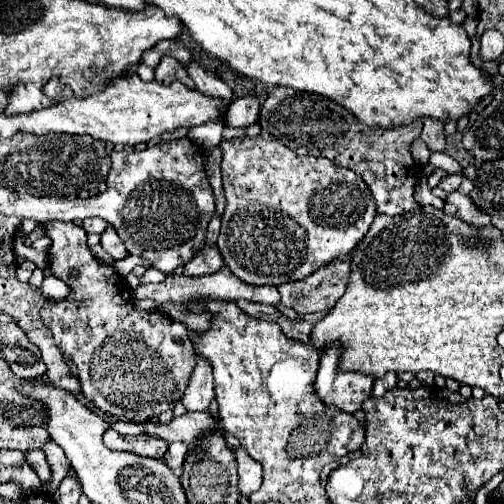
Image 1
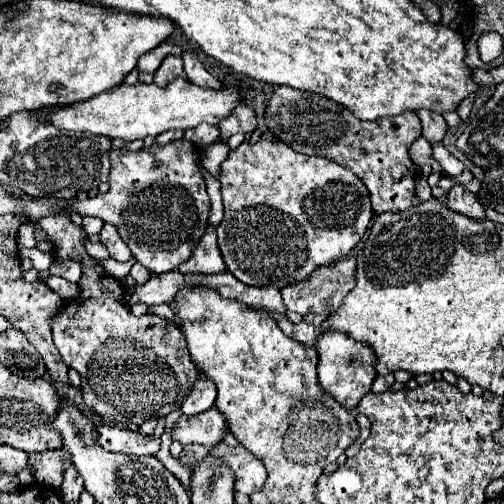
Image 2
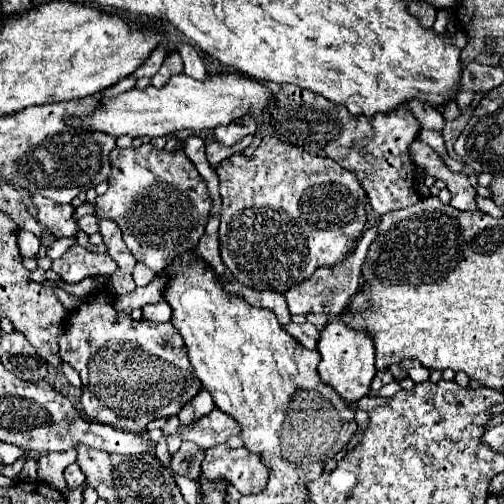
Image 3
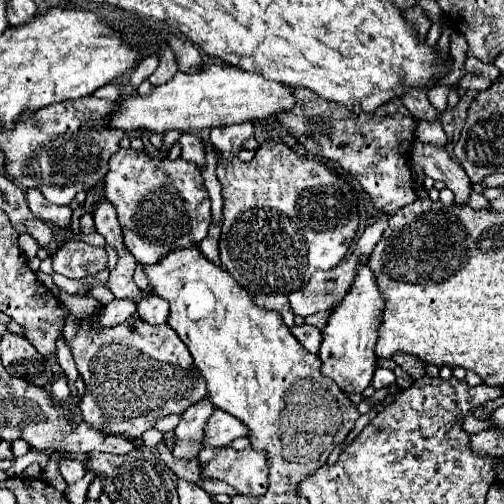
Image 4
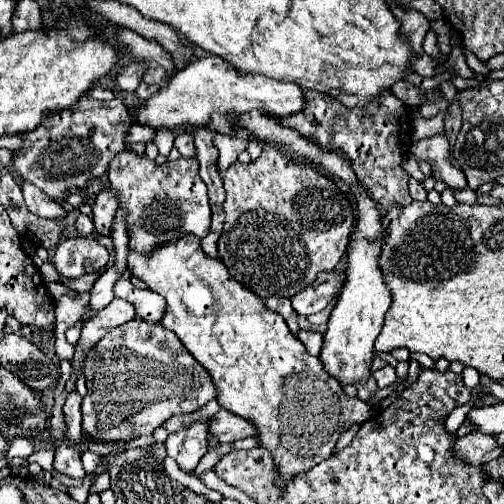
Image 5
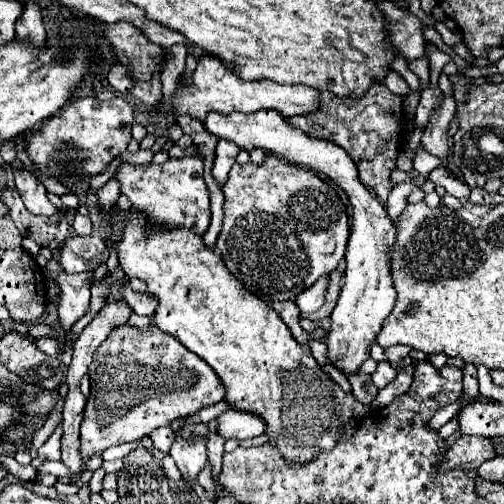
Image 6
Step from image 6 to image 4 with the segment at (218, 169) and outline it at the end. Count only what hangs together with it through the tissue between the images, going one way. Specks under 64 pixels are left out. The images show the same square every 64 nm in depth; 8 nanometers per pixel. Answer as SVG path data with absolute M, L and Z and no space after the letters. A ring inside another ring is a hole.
M252 122L232 124L224 128L212 128L210 142L214 144L214 148L220 150L220 158L232 158L242 150L242 142L248 140L252 134L254 134Z

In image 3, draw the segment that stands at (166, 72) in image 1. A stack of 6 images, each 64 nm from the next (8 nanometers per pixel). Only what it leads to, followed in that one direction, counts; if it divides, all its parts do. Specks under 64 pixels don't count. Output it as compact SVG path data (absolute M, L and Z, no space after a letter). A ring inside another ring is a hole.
M170 52L162 64L162 68L152 76L152 84L156 88L164 86L174 74L182 74L182 58L178 52Z

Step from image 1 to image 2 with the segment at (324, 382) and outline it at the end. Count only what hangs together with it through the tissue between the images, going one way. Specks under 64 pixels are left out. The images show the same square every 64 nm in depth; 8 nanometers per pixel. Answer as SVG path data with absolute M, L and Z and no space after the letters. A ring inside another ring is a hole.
M324 332L322 336L318 336L316 350L320 356L320 362L318 362L320 388L328 396L336 398L336 402L342 404L346 410L356 408L358 402L370 392L372 382L376 378L376 370L372 366L372 362L374 362L372 350L366 348L366 344L360 344L360 342L352 340L346 334L340 334L340 332Z

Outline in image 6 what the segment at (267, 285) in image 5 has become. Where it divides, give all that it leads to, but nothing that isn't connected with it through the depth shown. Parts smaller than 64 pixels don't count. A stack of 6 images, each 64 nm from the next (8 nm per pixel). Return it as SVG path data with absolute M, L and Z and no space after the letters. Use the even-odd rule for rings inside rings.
M266 156L262 164L236 162L230 168L222 190L226 196L224 228L218 236L216 248L220 250L226 268L260 300L294 300L322 274L336 270L338 262L344 258L350 234L350 216L344 210L344 202L338 190L314 172L294 166L278 156Z

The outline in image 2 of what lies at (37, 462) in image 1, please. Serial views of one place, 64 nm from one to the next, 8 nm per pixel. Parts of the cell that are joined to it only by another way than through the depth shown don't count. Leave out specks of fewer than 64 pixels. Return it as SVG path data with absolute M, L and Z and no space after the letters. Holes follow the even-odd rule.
M48 450L48 452L28 454L28 462L34 468L36 482L52 490L58 490L62 484L62 458L70 462L66 450L60 450L60 452Z

